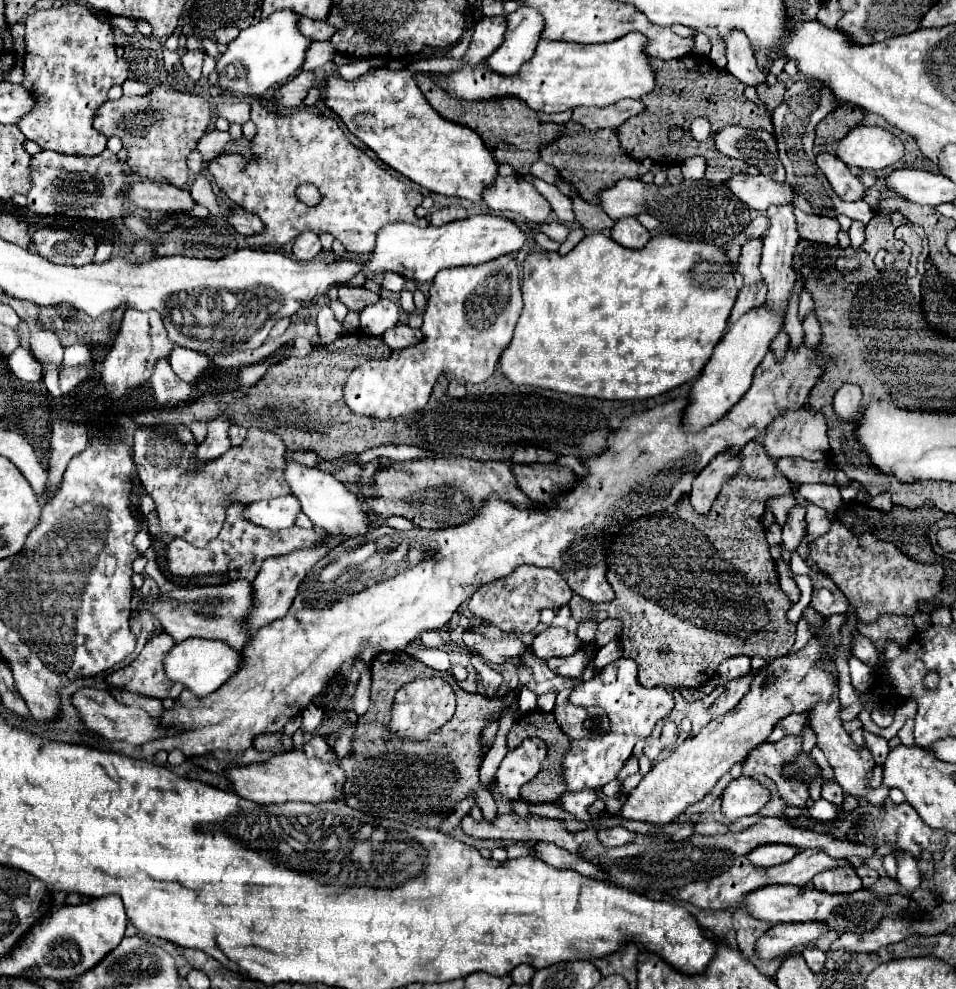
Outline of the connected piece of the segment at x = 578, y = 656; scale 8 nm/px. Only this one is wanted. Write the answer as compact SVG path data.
M590 642L582 644L576 654L566 656L566 658L550 658L550 660L546 660L546 664L558 676L580 678L582 670L586 668L586 658L590 658Z

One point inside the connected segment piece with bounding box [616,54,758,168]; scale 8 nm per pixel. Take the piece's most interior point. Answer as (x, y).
(691, 86)

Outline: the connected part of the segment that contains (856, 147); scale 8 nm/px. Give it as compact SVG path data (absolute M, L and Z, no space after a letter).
M856 126L836 146L836 158L850 168L882 172L904 156L904 144L878 126Z

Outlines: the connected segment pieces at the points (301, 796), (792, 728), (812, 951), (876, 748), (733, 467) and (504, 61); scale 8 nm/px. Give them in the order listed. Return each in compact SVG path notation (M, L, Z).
M290 750L284 754L276 754L264 762L252 762L246 766L234 766L228 770L228 782L232 792L246 800L254 800L258 804L274 804L274 802L332 802L342 800L342 786L346 782L344 770L332 762L322 762L318 758L306 758L302 750Z
M788 714L786 718L778 720L778 724L774 726L774 730L772 730L772 734L768 736L766 742L778 742L778 740L782 740L788 734L800 734L802 726L806 722L808 722L806 714Z
M808 946L808 948L802 950L802 956L804 956L804 960L806 960L806 964L808 964L808 968L810 968L812 972L820 972L820 970L822 970L824 960L826 960L826 954L824 954L820 948Z
M864 732L864 740L866 740L864 746L870 750L870 754L874 756L876 764L882 766L882 762L884 762L886 756L888 756L888 742L886 742L884 738L876 736L876 734L870 734L870 732Z
M716 456L692 482L690 504L698 514L706 514L716 500L722 484L740 468L738 456Z
M520 4L520 8L508 14L506 20L506 38L502 46L486 58L486 64L498 74L512 76L534 56L536 44L540 42L540 34L544 30L544 18L538 10Z

